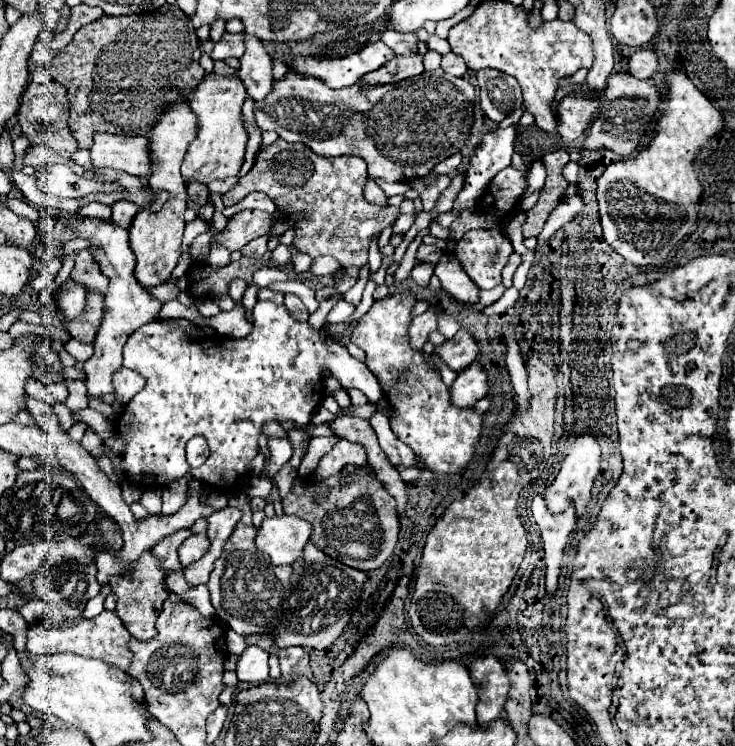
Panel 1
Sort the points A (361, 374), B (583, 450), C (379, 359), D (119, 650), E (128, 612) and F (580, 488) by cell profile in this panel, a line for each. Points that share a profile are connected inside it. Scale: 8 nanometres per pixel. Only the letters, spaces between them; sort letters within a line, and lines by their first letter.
A
B F
C
D
E

